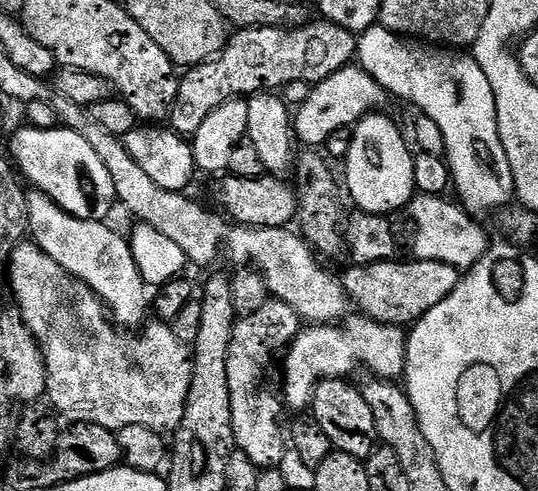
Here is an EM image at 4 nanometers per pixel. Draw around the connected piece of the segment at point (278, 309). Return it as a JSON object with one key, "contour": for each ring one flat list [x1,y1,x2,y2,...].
{"contour":[[271,299,264,303,264,307,259,307,257,311,253,312,252,315,248,315,247,317,238,317,234,323,234,330,232,331,232,343,228,343,228,363,226,366,228,367,228,391,230,392,230,406,232,407,232,428,234,429,234,443,239,454,243,453,244,456,247,457,248,460,251,461,254,465,259,465,259,470,262,471,270,471,275,467,278,467,281,463,282,456,285,455,288,450,288,437,284,432,284,425,282,429,282,409,284,410,284,401,281,396,273,397,272,394,266,393,263,397,254,397,258,392,262,389,262,384,266,381,266,372,270,369,270,364,274,361,274,356,285,354,286,350,290,348,291,345,294,344,294,340,298,337,300,332,300,319,296,315,296,311,292,311,292,307,288,303,284,303,283,301,279,301,277,299]]}

